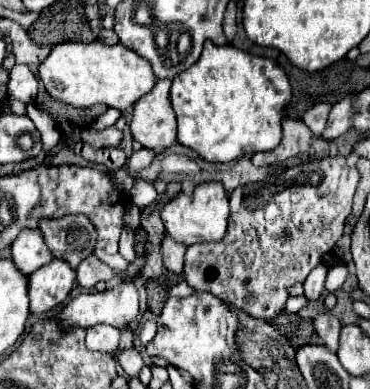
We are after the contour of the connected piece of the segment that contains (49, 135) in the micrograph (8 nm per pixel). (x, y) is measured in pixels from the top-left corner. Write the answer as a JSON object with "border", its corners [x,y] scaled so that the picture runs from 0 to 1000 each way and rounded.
{"border":[[[76,267],[70,285],[70,293],[89,311],[111,344],[116,383],[130,391],[157,370],[165,357],[149,311],[130,290],[103,280],[92,267]]]}

